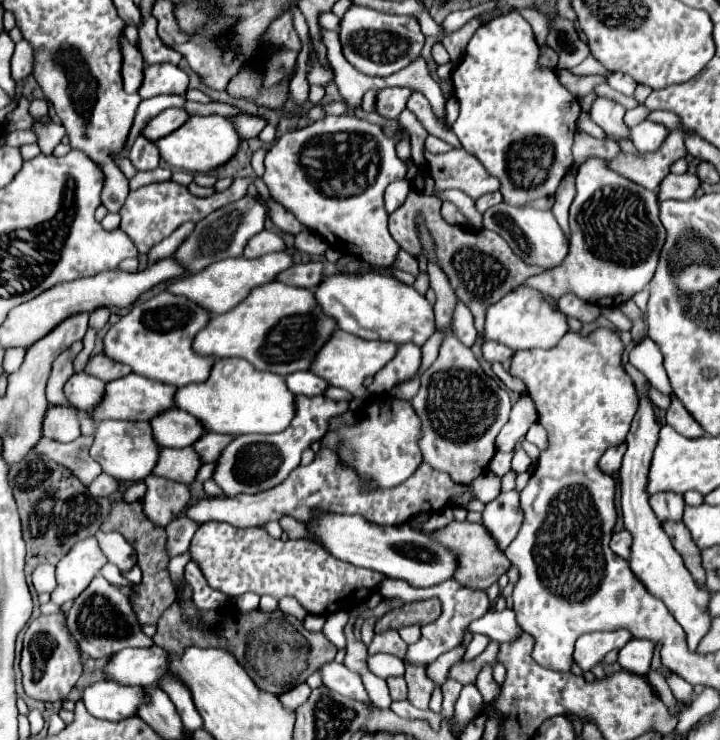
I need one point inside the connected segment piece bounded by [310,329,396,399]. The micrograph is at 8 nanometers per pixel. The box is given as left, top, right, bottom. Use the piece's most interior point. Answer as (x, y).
(345, 361)

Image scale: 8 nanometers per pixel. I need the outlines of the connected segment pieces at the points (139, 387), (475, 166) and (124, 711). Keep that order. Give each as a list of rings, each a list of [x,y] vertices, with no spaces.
[[[130,373],[122,379],[110,381],[104,389],[102,401],[88,413],[96,423],[104,419],[124,419],[124,421],[148,421],[160,411],[166,411],[172,407],[172,385],[160,385],[160,381],[148,381],[146,377],[140,377],[136,373]]]
[[[454,149],[450,153],[432,155],[426,151],[428,175],[434,179],[436,189],[460,189],[468,197],[478,199],[486,193],[500,189],[500,181],[492,177],[476,157],[464,149]]]
[[[112,681],[92,683],[82,693],[82,703],[88,713],[106,721],[120,721],[136,715],[140,701],[144,699],[146,693],[142,687],[122,687]]]

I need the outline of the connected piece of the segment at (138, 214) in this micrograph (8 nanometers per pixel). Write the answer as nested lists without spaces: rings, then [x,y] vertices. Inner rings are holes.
[[[234,179],[234,183],[222,191],[222,193],[214,193],[210,197],[194,197],[188,193],[188,189],[184,185],[172,183],[172,181],[164,181],[164,183],[152,183],[146,187],[140,187],[136,191],[130,191],[124,207],[120,209],[120,217],[122,223],[120,227],[128,233],[128,237],[134,241],[134,245],[138,247],[140,253],[148,253],[148,249],[152,245],[156,245],[156,241],[162,241],[164,237],[168,237],[168,233],[172,233],[178,225],[182,225],[184,221],[200,221],[206,215],[210,215],[212,211],[238,201],[246,195],[246,187],[248,187],[250,179]]]

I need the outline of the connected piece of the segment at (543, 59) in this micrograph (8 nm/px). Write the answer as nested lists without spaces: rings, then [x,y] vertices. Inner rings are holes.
[[[540,47],[540,65],[544,67],[556,67],[558,57],[550,47]]]

